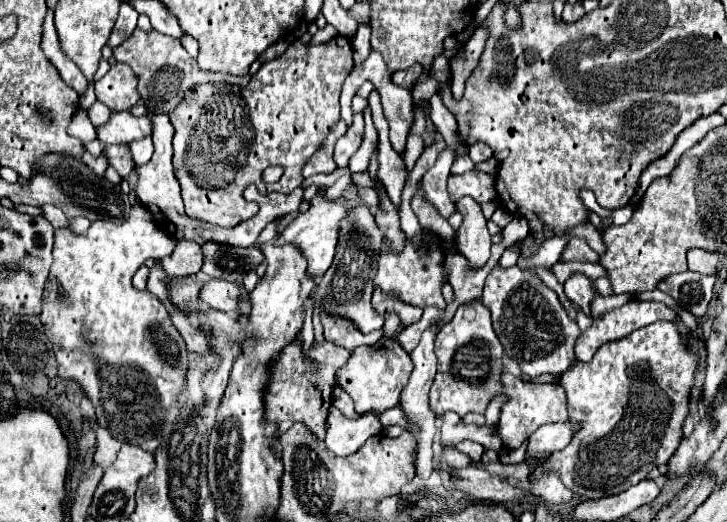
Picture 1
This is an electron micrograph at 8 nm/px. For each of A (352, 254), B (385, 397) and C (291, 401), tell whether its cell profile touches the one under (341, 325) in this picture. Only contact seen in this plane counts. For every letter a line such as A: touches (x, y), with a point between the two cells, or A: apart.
A: touches (348, 319)
B: touches (367, 345)
C: touches (333, 342)

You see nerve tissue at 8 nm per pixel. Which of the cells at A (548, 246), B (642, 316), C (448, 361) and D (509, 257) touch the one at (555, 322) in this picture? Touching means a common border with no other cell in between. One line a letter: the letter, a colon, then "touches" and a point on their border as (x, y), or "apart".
A: touches (524, 267)
B: touches (574, 347)
C: touches (491, 324)
D: touches (506, 266)

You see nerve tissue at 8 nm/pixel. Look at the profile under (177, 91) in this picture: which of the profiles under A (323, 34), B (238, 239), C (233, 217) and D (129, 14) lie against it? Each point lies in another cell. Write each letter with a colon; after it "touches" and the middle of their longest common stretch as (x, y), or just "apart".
A: apart
B: touches (159, 113)
C: touches (205, 83)
D: touches (125, 39)

